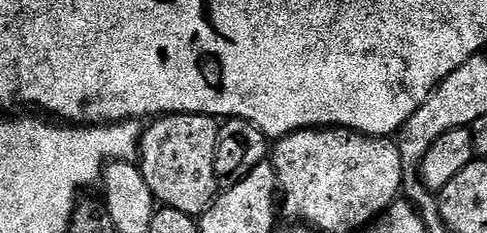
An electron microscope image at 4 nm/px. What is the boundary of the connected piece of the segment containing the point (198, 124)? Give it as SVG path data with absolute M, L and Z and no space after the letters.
M170 114L153 122L156 123L149 130L147 127L143 131L138 155L138 165L142 176L146 176L146 184L150 184L150 192L161 207L178 208L178 212L193 216L206 213L218 193L214 172L216 145L220 143L220 126L217 119L205 114Z

